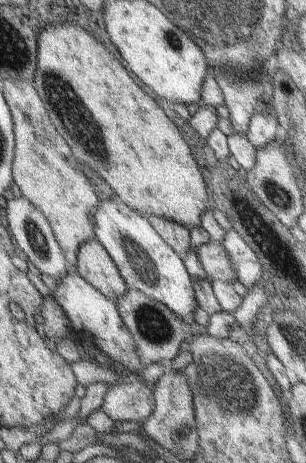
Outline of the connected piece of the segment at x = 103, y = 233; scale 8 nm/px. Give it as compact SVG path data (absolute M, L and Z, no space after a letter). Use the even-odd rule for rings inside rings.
M117 198L100 201L92 219L96 238L116 261L124 279L131 289L143 292L148 297L164 303L186 326L193 322L199 308L194 282L185 268L185 262L175 249L155 230L151 221Z

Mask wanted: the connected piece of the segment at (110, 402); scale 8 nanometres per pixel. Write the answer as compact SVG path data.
M142 381L109 384L100 410L121 423L147 422L155 412L153 389Z

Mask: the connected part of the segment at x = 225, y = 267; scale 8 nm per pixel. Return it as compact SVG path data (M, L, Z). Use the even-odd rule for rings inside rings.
M211 240L198 247L196 254L202 268L212 282L223 281L224 283L230 283L233 280L238 280L232 266L232 259L222 242Z

